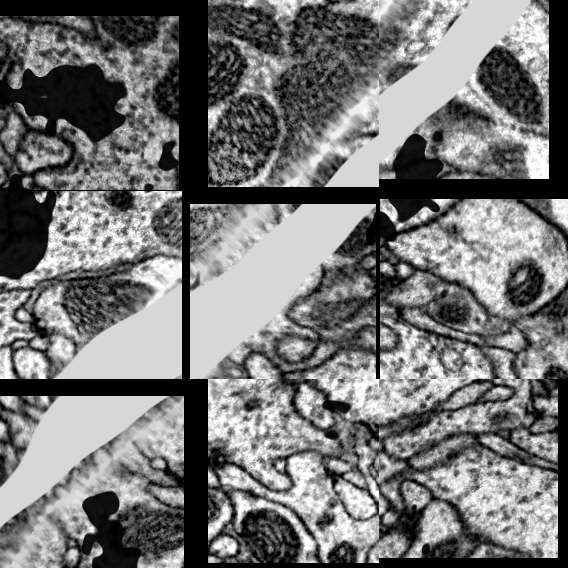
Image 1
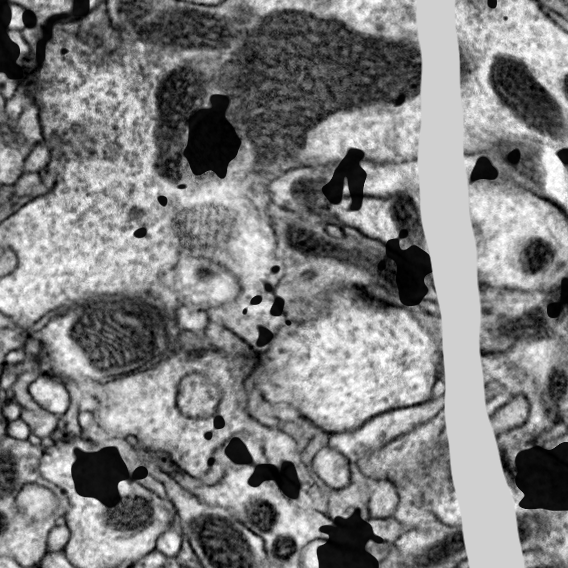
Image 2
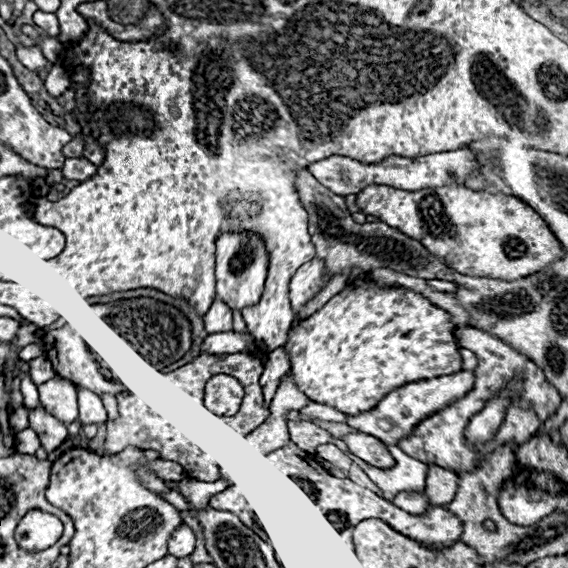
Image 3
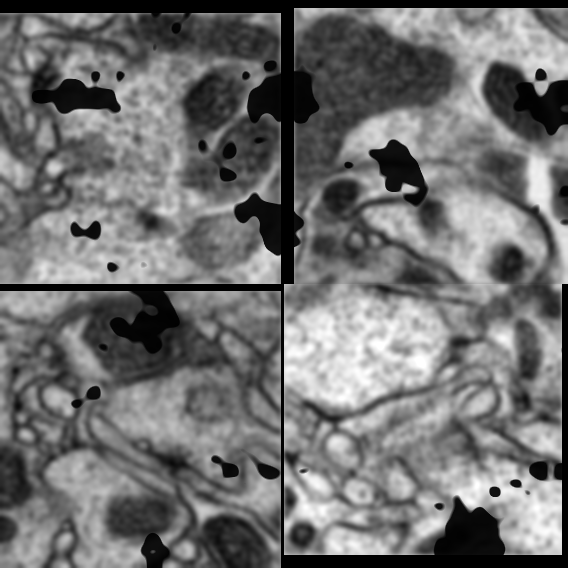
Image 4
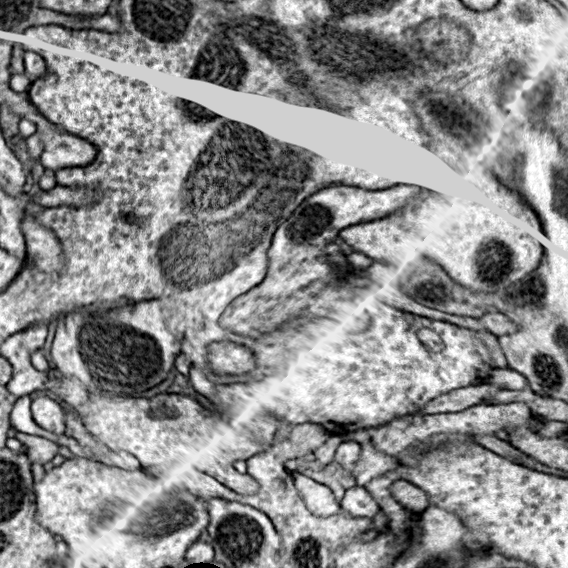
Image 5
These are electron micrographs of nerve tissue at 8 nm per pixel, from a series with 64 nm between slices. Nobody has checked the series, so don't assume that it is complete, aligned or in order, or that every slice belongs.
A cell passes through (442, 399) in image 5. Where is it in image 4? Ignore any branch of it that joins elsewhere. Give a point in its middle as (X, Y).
(450, 370)

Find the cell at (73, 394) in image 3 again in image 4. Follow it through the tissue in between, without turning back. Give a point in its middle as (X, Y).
(63, 402)

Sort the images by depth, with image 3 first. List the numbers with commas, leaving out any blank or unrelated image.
3, 2, 4, 1, 5

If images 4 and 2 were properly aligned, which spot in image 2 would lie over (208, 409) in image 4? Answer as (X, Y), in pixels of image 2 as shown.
(196, 404)

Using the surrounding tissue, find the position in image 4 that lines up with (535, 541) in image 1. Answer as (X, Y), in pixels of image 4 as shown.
(526, 544)

